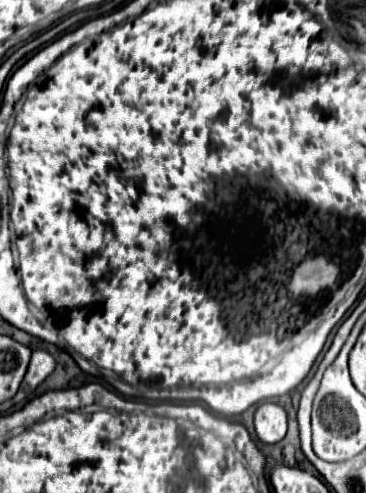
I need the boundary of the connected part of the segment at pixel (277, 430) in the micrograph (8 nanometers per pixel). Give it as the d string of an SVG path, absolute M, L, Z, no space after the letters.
M262 403L256 409L254 425L262 443L278 443L286 435L286 411L276 403Z

